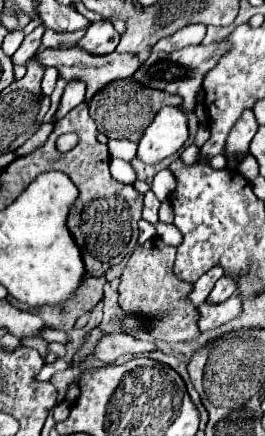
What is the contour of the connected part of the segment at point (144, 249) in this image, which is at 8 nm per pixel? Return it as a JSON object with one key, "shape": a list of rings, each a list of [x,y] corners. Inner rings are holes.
{"shape":[[[160,237],[146,241],[144,245],[136,247],[130,255],[122,277],[120,277],[120,307],[124,311],[140,311],[152,317],[150,335],[158,341],[166,343],[184,343],[200,337],[198,329],[198,309],[186,301],[186,295],[192,289],[192,283],[178,281],[174,277],[173,264],[176,257],[176,248],[166,245]]]}

